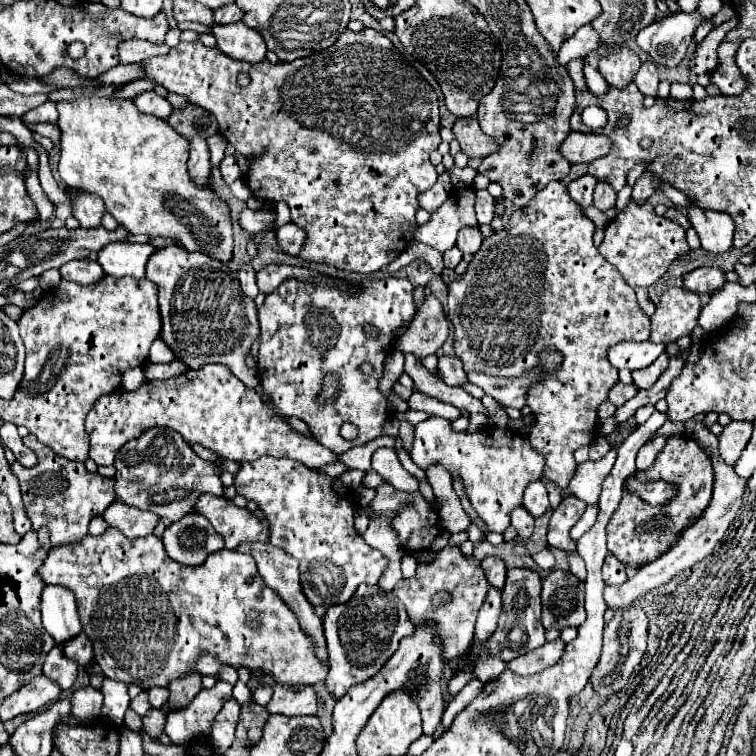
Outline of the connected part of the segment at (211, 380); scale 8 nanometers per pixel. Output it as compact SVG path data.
M208 364L200 370L186 370L184 374L168 380L144 382L132 392L118 388L116 394L100 398L86 418L90 458L98 466L110 466L114 464L118 450L128 440L138 438L142 430L156 426L176 430L190 446L202 444L226 460L250 462L260 456L274 456L302 462L308 468L320 468L336 462L334 452L320 446L314 436L302 436L284 422L282 416L268 410L258 392L234 378L232 370L224 364Z

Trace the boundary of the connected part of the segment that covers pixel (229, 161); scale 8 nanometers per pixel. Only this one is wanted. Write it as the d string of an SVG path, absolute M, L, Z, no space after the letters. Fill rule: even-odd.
M226 156L220 162L220 174L222 174L222 178L224 178L226 184L232 184L236 178L240 178L240 168L238 168L234 156Z

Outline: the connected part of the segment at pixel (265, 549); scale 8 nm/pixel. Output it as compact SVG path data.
M248 542L248 544L242 544L238 546L238 552L246 552L252 554L252 558L256 560L256 566L258 566L258 574L262 576L264 584L268 588L272 588L290 608L292 612L298 616L300 620L300 626L304 628L304 632L308 632L314 642L316 642L316 652L320 656L320 660L326 660L328 654L326 654L326 642L324 642L324 630L322 630L322 620L314 614L314 606L304 598L304 592L302 592L302 586L300 586L300 572L298 572L298 562L288 556L284 550L272 546L272 544L260 544L260 542Z

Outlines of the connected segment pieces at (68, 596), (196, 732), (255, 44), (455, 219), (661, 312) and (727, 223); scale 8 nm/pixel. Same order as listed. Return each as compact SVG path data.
M46 586L42 592L42 626L56 644L64 644L82 632L74 594L62 586Z
M218 680L214 688L202 690L188 708L168 714L164 732L172 738L174 744L186 744L192 738L208 736L210 726L224 706L232 698L232 686L224 680Z
M234 22L228 26L216 24L218 50L244 62L262 62L266 58L266 46L256 30L248 28L244 22Z
M472 186L464 188L464 190L454 190L450 194L450 198L432 214L432 218L424 224L424 226L418 226L412 236L426 244L426 246L432 246L436 248L438 252L446 252L450 250L454 244L456 244L456 234L462 226L474 226L476 224L476 216L474 216L474 198L476 198L476 190Z
M672 288L662 294L660 304L652 316L650 342L670 344L680 336L688 336L698 324L700 298L684 288Z
M700 206L688 208L690 222L694 230L698 232L702 240L702 248L714 254L728 252L732 248L732 236L734 236L734 222L728 214L714 212L714 210L702 210Z

